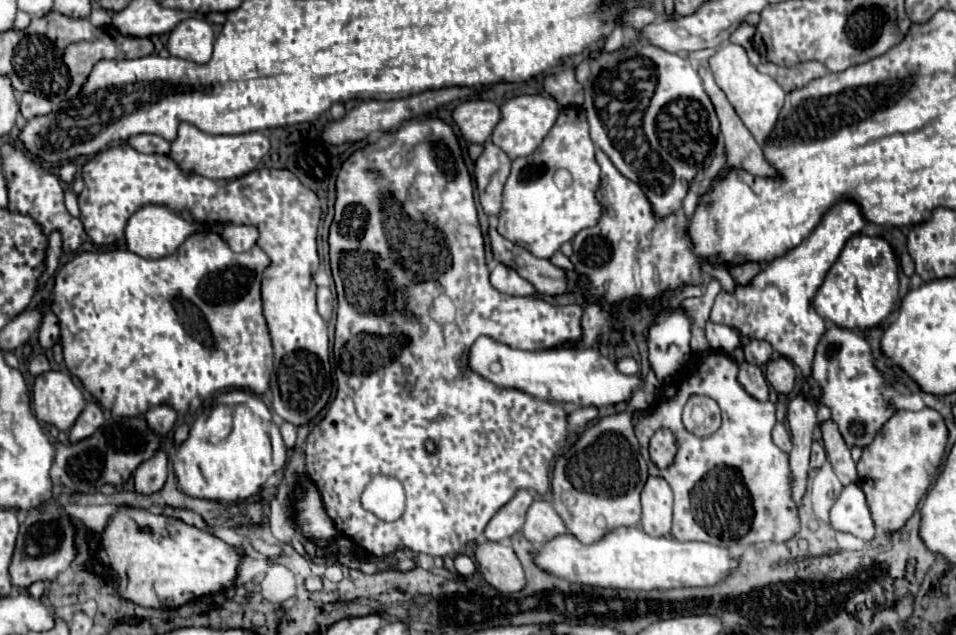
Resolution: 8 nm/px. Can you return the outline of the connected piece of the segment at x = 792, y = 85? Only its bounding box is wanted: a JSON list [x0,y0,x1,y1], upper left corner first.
[757,62,827,92]

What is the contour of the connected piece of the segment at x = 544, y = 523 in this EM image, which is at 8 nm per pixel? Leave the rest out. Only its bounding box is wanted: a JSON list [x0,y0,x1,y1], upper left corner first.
[523,500,565,546]

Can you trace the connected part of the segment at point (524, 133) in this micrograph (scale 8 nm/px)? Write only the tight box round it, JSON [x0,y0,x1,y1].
[491,94,559,160]

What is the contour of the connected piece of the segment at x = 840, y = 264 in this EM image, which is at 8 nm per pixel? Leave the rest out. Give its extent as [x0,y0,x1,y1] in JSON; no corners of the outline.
[815,234,897,328]

